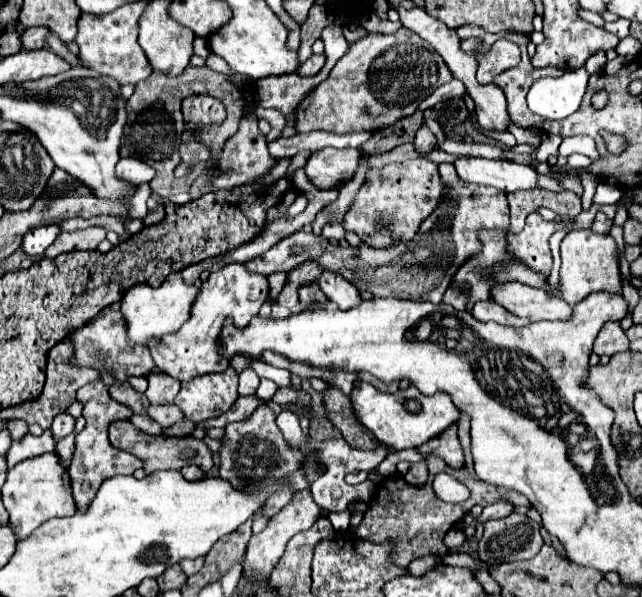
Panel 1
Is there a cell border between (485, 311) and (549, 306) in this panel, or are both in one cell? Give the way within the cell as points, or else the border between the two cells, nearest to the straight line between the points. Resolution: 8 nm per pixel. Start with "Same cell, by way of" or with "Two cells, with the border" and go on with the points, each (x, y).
Two cells, with the border (492, 300), (505, 307), (514, 316), (527, 318), (530, 322)

